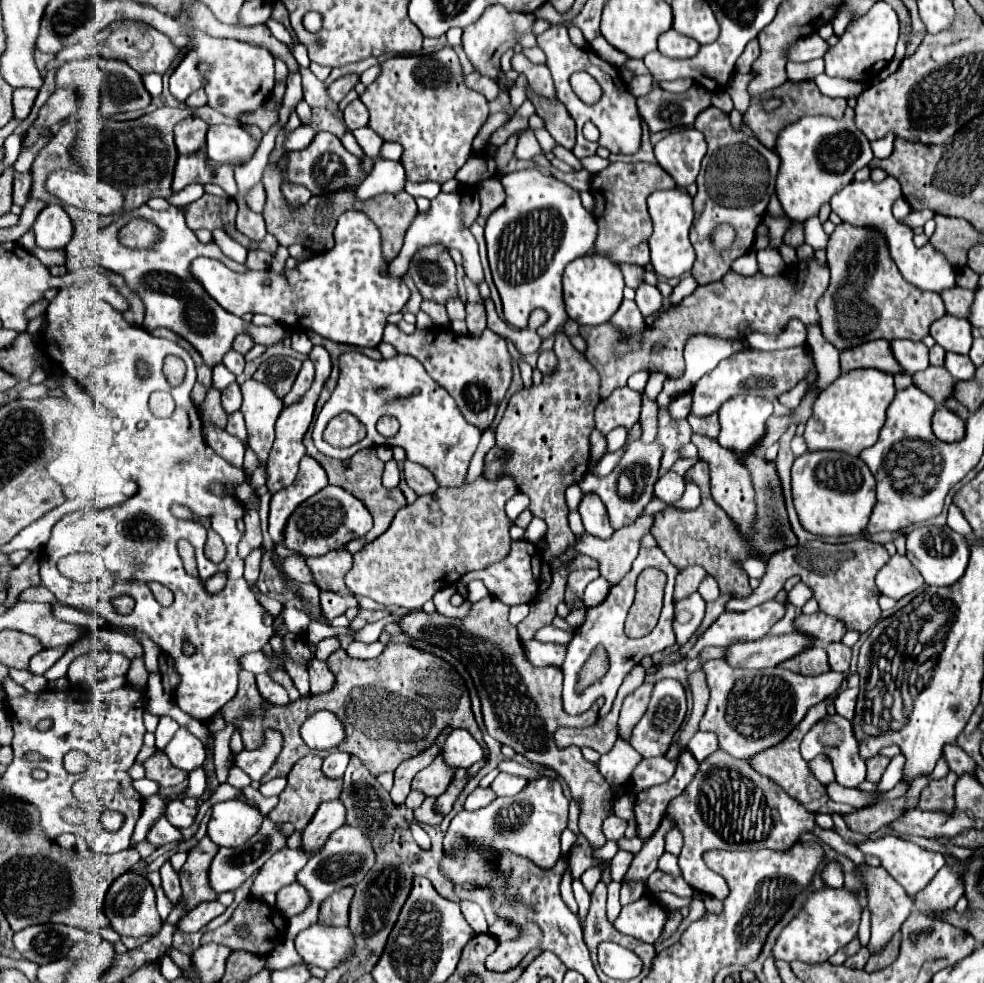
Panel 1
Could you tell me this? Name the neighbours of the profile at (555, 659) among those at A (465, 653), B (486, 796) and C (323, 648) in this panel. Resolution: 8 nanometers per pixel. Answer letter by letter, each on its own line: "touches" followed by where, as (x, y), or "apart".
A: touches (531, 662)
B: apart
C: apart

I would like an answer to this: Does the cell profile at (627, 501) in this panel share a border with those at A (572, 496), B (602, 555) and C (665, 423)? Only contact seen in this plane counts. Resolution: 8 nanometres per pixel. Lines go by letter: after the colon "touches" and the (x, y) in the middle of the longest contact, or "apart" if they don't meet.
A: touches (581, 488)
B: touches (629, 525)
C: touches (661, 457)

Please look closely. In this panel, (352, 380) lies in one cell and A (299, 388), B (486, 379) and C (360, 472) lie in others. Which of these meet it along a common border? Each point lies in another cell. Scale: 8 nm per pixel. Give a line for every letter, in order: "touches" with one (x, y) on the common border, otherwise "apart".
A: apart
B: touches (442, 387)
C: touches (336, 457)

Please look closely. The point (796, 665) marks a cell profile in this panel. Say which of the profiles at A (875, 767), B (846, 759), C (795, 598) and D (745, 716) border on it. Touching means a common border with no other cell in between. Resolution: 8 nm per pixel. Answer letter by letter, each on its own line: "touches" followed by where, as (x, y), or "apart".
A: apart
B: apart
C: apart
D: touches (802, 673)

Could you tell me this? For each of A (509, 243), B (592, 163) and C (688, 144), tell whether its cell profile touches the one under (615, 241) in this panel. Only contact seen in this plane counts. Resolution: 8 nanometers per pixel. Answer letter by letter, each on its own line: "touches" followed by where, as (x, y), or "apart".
A: touches (596, 231)
B: touches (601, 170)
C: touches (667, 173)

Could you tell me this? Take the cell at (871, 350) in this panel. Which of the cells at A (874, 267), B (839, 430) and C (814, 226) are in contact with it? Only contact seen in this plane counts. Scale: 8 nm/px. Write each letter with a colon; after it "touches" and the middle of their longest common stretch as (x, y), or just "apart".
A: touches (866, 341)
B: touches (868, 367)
C: apart

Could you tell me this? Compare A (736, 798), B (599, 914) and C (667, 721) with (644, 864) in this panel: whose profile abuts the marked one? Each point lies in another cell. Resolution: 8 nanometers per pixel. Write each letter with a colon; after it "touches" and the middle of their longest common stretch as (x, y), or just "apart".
A: touches (670, 820)
B: apart
C: apart

